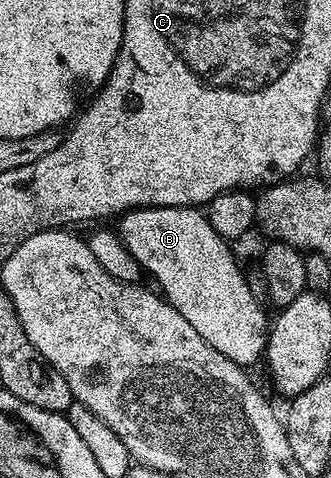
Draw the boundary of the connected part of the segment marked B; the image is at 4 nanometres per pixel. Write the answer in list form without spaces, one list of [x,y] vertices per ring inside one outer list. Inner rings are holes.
[[[200,207],[131,208],[117,222],[115,231],[126,250],[139,261],[148,275],[150,272],[157,279],[156,287],[160,295],[175,310],[179,310],[179,314],[183,314],[183,318],[187,318],[187,322],[191,322],[195,330],[199,330],[199,338],[203,338],[203,342],[219,350],[219,354],[231,358],[231,362],[242,366],[250,366],[249,364],[264,357],[265,344],[269,341],[270,317],[265,317],[266,309],[259,302],[255,302],[251,295],[243,270],[237,267],[239,262],[230,241],[212,228],[206,213]]]

